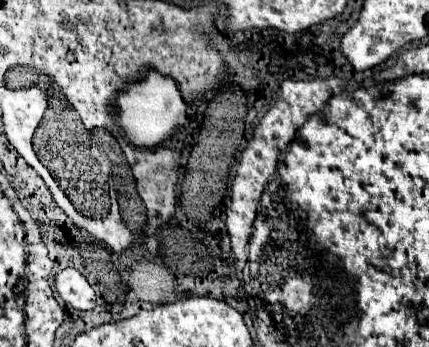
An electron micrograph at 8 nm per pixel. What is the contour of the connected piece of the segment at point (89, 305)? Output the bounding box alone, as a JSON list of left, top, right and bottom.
[55,268,97,310]

